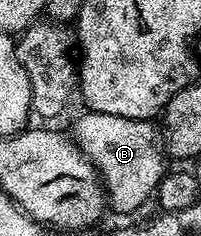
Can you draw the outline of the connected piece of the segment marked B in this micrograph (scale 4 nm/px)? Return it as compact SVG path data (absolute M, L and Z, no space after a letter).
M89 110L83 113L74 124L72 136L101 176L109 207L118 212L136 211L149 196L151 199L157 193L158 184L168 171L159 129L149 120L116 118L116 114Z

